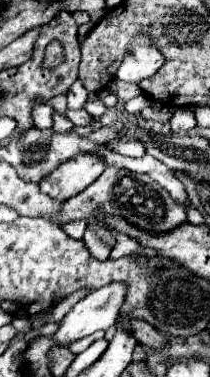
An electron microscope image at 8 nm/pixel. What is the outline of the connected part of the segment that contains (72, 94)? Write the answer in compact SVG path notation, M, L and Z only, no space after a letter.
M75 81L75 83L71 85L71 91L67 93L67 107L69 107L69 109L83 109L87 97L89 97L89 95L87 95L85 87L83 87L79 81Z

